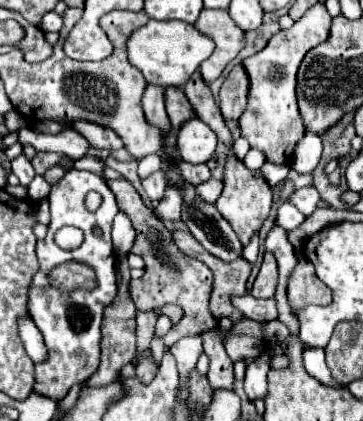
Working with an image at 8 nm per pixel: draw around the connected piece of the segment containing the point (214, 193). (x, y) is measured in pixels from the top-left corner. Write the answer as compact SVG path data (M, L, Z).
M215 178L196 186L198 195L208 203L215 203L223 190L223 183Z

